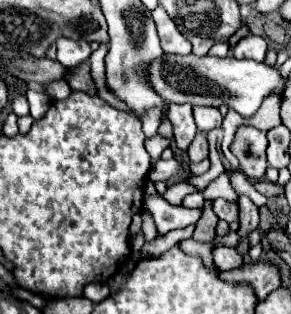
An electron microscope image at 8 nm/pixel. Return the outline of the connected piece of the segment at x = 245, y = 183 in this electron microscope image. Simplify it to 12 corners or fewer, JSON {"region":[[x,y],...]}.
{"region":[[228,169],[230,183],[238,195],[250,197],[258,207],[266,197],[252,187],[240,171]]}

